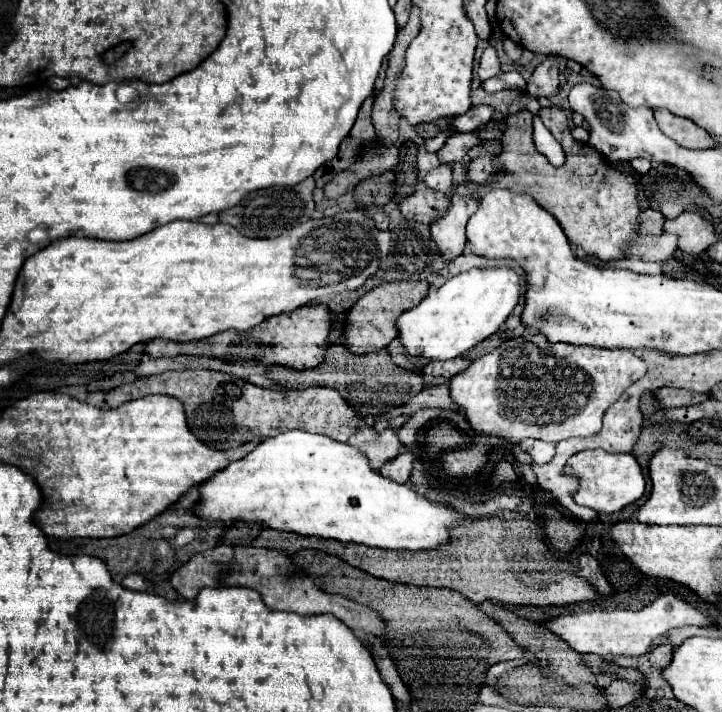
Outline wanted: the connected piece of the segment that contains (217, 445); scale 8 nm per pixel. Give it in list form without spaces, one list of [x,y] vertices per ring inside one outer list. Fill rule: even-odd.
[[[194,369],[194,371],[166,371],[152,377],[142,377],[134,383],[120,385],[106,393],[106,405],[110,409],[120,407],[126,401],[140,399],[144,395],[170,395],[176,397],[180,403],[184,403],[186,423],[190,431],[208,447],[224,451],[234,445],[250,441],[250,437],[262,437],[268,439],[272,435],[278,435],[282,431],[290,429],[302,429],[308,433],[320,433],[334,441],[348,443],[356,449],[360,449],[366,457],[372,469],[380,469],[386,461],[396,459],[400,455],[402,443],[398,441],[396,433],[392,429],[386,429],[382,433],[376,433],[372,427],[368,427],[358,413],[352,411],[336,393],[336,389],[328,387],[308,387],[304,391],[282,391],[282,389],[264,389],[256,387],[252,383],[246,383],[242,379],[236,379],[234,375],[224,375],[208,369]],[[232,383],[236,389],[240,389],[238,395],[230,395],[226,391],[226,385]]]

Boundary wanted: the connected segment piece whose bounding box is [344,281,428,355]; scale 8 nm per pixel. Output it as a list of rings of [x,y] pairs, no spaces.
[[[394,281],[394,283],[382,283],[378,287],[374,287],[372,291],[368,291],[366,295],[362,295],[352,309],[348,311],[346,317],[346,327],[344,327],[344,337],[346,337],[346,347],[352,353],[364,355],[364,353],[372,353],[374,349],[384,349],[392,339],[398,337],[396,331],[396,319],[416,307],[428,293],[428,283],[424,281]]]

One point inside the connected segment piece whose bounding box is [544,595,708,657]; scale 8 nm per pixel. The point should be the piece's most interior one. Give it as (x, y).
(619, 632)

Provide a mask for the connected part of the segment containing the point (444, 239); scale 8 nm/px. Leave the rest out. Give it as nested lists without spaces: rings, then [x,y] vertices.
[[[452,163],[454,167],[454,199],[444,217],[432,225],[432,239],[440,249],[444,261],[454,261],[466,245],[466,223],[478,209],[478,201],[470,197],[470,183],[466,181],[466,165]]]

